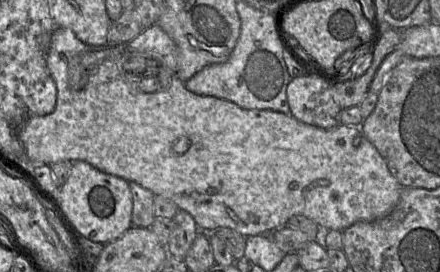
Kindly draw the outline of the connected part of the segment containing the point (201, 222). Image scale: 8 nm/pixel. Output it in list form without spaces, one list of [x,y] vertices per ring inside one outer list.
[[[56,27],[55,30],[52,33],[50,44],[48,47],[48,51],[46,54],[46,65],[47,69],[52,77],[52,79],[55,82],[56,86],[56,105],[54,110],[45,116],[34,116],[29,119],[27,119],[23,125],[20,128],[19,131],[19,139],[20,142],[24,148],[24,151],[26,153],[26,156],[28,158],[29,164],[28,165],[39,165],[39,164],[47,164],[51,165],[53,163],[61,162],[61,161],[85,161],[95,167],[96,169],[111,174],[120,178],[125,179],[128,182],[136,182],[137,184],[141,185],[142,187],[150,190],[154,195],[161,195],[165,197],[166,199],[171,200],[176,204],[178,209],[187,211],[191,214],[191,216],[194,218],[196,224],[198,226],[201,226],[205,228],[208,231],[215,231],[217,228],[220,227],[227,227],[230,229],[233,229],[234,231],[238,232],[239,234],[248,237],[248,236],[256,236],[261,234],[269,234],[270,232],[279,229],[285,225],[287,225],[288,220],[294,216],[294,215],[304,215],[312,220],[314,220],[317,224],[319,224],[322,228],[326,228],[328,230],[338,230],[338,231],[344,231],[346,228],[350,227],[356,222],[359,221],[374,221],[380,218],[383,218],[387,216],[397,205],[402,186],[398,182],[398,180],[392,175],[390,172],[387,163],[383,159],[383,157],[380,155],[378,150],[375,148],[375,146],[364,136],[364,134],[361,131],[361,125],[344,125],[344,124],[338,124],[336,127],[331,129],[321,129],[315,126],[311,126],[308,124],[305,124],[303,122],[298,121],[295,119],[292,115],[285,115],[280,112],[275,112],[272,110],[249,110],[249,109],[243,109],[233,102],[230,102],[228,100],[222,100],[216,97],[212,96],[200,96],[197,94],[194,94],[187,90],[185,87],[185,82],[181,81],[176,74],[174,73],[171,76],[171,83],[167,90],[157,90],[157,88],[151,88],[156,89],[156,91],[150,91],[150,87],[147,87],[147,85],[144,82],[139,82],[135,76],[140,74],[129,74],[127,70],[125,69],[125,63],[128,62],[128,56],[142,56],[141,54],[137,53],[136,51],[131,51],[127,44],[117,44],[117,45],[103,45],[103,46],[90,46],[83,42],[81,42],[74,33],[67,29],[62,27]]]

